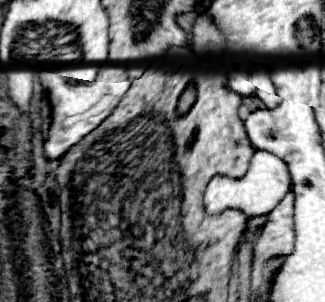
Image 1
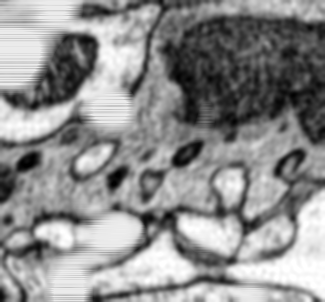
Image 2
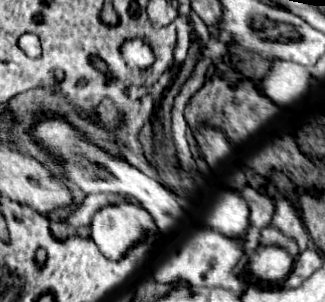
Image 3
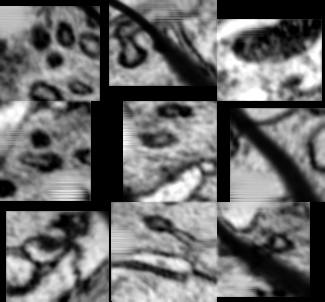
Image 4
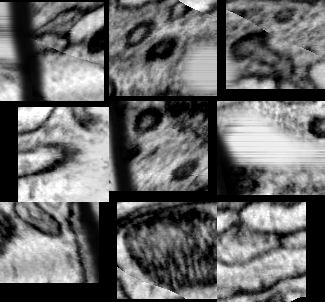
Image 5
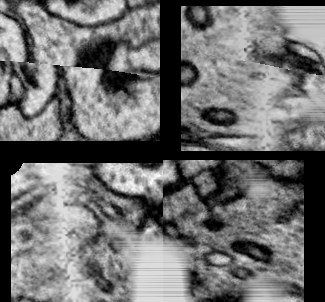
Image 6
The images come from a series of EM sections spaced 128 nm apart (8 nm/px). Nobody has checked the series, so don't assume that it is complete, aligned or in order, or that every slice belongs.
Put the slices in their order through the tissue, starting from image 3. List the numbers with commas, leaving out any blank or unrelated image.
3, 6, 4, 5, 2, 1

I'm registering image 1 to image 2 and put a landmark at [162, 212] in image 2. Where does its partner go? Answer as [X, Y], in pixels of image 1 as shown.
[243, 113]

